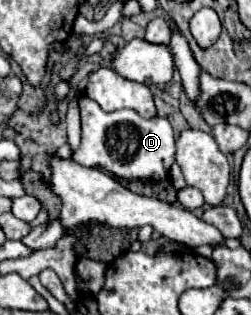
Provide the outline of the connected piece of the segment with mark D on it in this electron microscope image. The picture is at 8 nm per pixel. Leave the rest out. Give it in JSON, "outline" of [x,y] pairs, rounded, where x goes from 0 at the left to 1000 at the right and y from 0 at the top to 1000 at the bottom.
{"outline":[[[331,289],[307,295],[323,359],[323,467],[291,486],[291,505],[331,530],[394,530],[442,543],[474,568],[649,568],[673,530],[697,517],[697,448],[665,378],[610,371],[570,378],[546,352],[410,352],[371,314],[347,314]]]}

